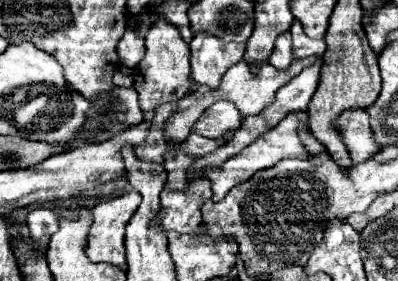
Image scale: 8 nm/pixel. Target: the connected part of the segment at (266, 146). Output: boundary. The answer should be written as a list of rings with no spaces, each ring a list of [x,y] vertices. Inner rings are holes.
[[[306,111],[288,113],[276,127],[272,127],[272,131],[268,131],[268,135],[260,135],[260,139],[256,139],[256,143],[250,143],[248,147],[244,147],[244,151],[240,151],[240,155],[234,155],[232,159],[222,163],[220,167],[218,165],[216,167],[206,167],[202,173],[212,183],[212,193],[214,193],[212,201],[214,203],[222,201],[234,185],[250,179],[260,169],[268,169],[268,167],[276,165],[280,159],[290,159],[290,157],[310,159],[310,155],[306,153],[306,149],[300,143],[300,137],[298,137],[298,121],[306,123],[308,121],[308,113]]]

